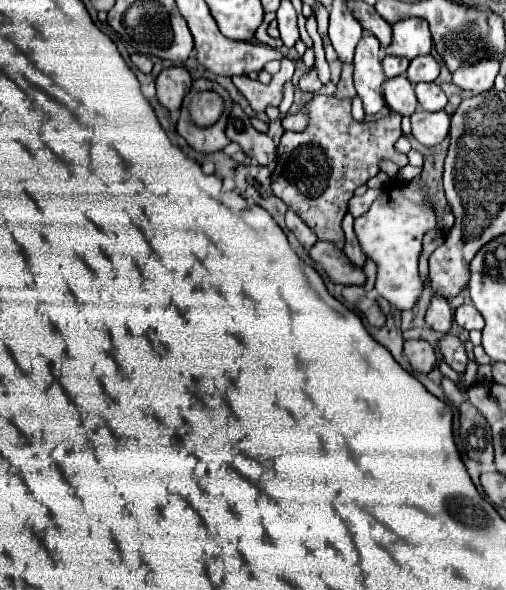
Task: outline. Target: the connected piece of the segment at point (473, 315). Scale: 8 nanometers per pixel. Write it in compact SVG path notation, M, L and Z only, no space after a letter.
M463 304L455 310L455 322L465 330L483 330L485 326L483 316L471 304Z

